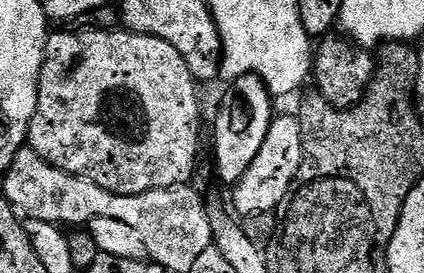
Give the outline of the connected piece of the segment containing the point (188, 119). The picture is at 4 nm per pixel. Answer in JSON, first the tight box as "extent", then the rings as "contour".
{"extent":[27,27,200,195],"contour":[[[120,27],[80,29],[75,32],[53,32],[48,38],[40,72],[38,107],[28,128],[27,144],[54,167],[98,183],[98,187],[106,187],[106,191],[114,191],[118,195],[142,195],[155,189],[173,189],[175,185],[188,185],[192,172],[196,169],[196,148],[200,145],[200,101],[196,98],[198,83],[192,77],[190,67],[186,67],[186,59],[182,59],[182,55],[178,55],[178,51],[162,39],[141,33],[129,33]]]}

